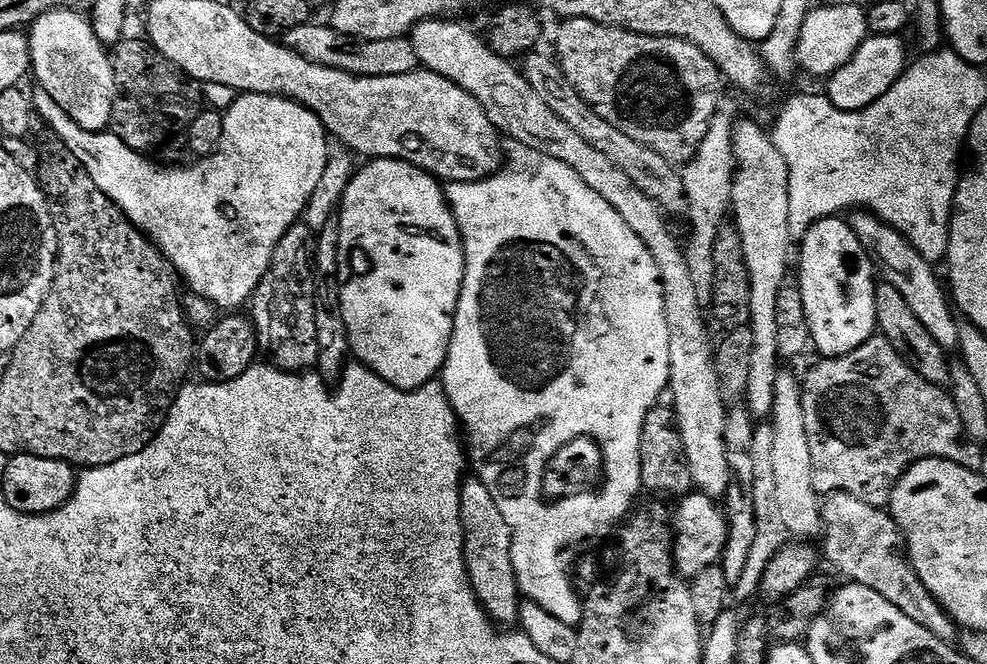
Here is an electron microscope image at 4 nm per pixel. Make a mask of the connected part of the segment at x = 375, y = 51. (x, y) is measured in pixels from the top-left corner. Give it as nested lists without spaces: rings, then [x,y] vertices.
[[[309,22],[302,26],[294,26],[294,30],[290,30],[282,37],[283,44],[290,50],[302,54],[302,58],[310,62],[318,62],[322,66],[330,66],[334,70],[342,70],[346,74],[355,76],[390,78],[398,74],[410,74],[417,71],[418,61],[414,46],[408,36],[363,40],[362,38],[350,38],[334,30],[327,23],[316,23]]]

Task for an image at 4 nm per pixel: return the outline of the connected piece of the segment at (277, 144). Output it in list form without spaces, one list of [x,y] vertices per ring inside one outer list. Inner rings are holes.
[[[43,90],[33,91],[31,98],[35,115],[39,119],[41,116],[48,123],[48,128],[52,131],[51,135],[64,144],[66,150],[70,150],[70,154],[74,154],[74,158],[78,158],[78,162],[84,167],[86,174],[90,174],[90,178],[94,178],[94,186],[98,186],[98,190],[102,190],[102,194],[106,194],[119,206],[122,214],[135,228],[139,228],[145,236],[151,239],[165,260],[172,265],[177,277],[183,283],[185,280],[193,293],[208,299],[220,310],[240,310],[243,309],[240,308],[243,304],[245,307],[251,301],[252,295],[256,293],[256,287],[262,282],[262,278],[274,258],[274,250],[278,246],[282,234],[286,234],[286,230],[290,230],[290,226],[303,217],[304,210],[307,208],[318,182],[322,182],[322,170],[326,170],[330,140],[325,133],[324,123],[309,108],[302,106],[296,100],[287,100],[285,96],[267,96],[253,92],[237,95],[233,104],[223,113],[224,133],[220,148],[211,156],[205,156],[192,162],[196,164],[190,165],[189,168],[159,168],[155,164],[155,159],[143,156],[141,152],[130,150],[130,146],[126,146],[126,142],[122,142],[122,138],[118,138],[116,133],[111,130],[102,132],[82,130],[82,126],[78,126],[78,122],[74,122],[74,118],[70,118],[70,114],[66,114],[66,110],[62,110],[62,106],[58,106],[58,102],[54,102],[54,98],[50,98],[50,94],[46,94]]]

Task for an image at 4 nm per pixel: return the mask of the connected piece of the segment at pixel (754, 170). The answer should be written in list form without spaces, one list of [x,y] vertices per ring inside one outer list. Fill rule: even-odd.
[[[744,120],[740,125],[735,125],[732,149],[736,159],[736,184],[732,187],[734,220],[736,216],[734,227],[742,238],[746,270],[750,270],[750,327],[754,334],[754,362],[750,368],[746,408],[753,417],[768,418],[771,417],[774,406],[774,386],[778,371],[778,294],[782,294],[782,286],[789,283],[788,259],[791,256],[793,259],[794,256],[794,241],[790,234],[790,174],[786,158],[778,154],[771,135],[767,131],[763,132],[752,120]]]

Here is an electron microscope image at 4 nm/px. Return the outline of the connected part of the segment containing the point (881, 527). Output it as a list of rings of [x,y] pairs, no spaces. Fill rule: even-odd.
[[[834,492],[825,497],[821,516],[826,556],[846,576],[847,581],[874,590],[902,614],[918,622],[918,626],[929,630],[940,642],[955,645],[959,641],[959,625],[918,578],[916,569],[904,553],[900,530],[884,508],[870,506],[845,492]]]

